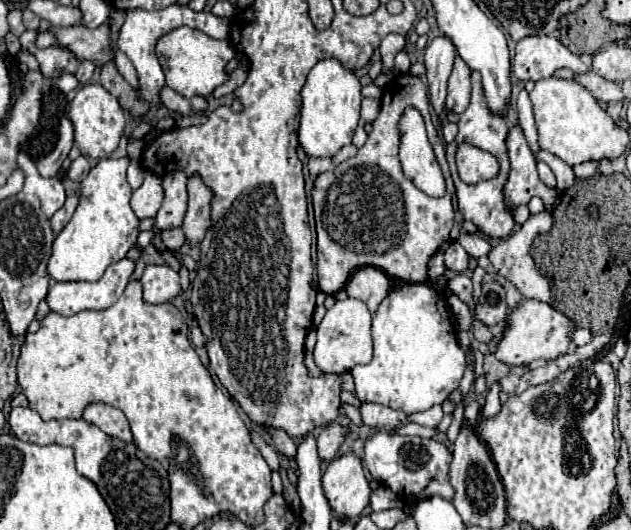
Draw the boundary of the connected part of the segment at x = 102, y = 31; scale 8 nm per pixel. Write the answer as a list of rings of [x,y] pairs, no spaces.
[[[82,24],[70,28],[54,30],[56,44],[70,50],[78,60],[90,60],[96,66],[102,66],[110,60],[106,48],[110,48],[110,28],[102,24],[98,28],[86,28]]]

